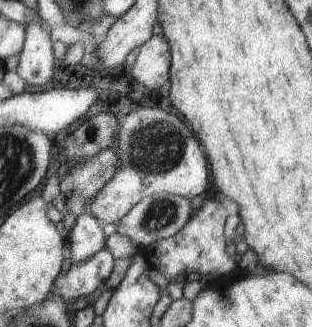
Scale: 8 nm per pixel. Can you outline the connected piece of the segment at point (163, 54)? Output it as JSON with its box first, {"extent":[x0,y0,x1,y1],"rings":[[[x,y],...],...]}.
{"extent":[132,35,172,89],"rings":[[[162,35],[152,37],[140,47],[140,55],[132,67],[132,77],[148,89],[160,89],[172,79],[170,43]]]}

